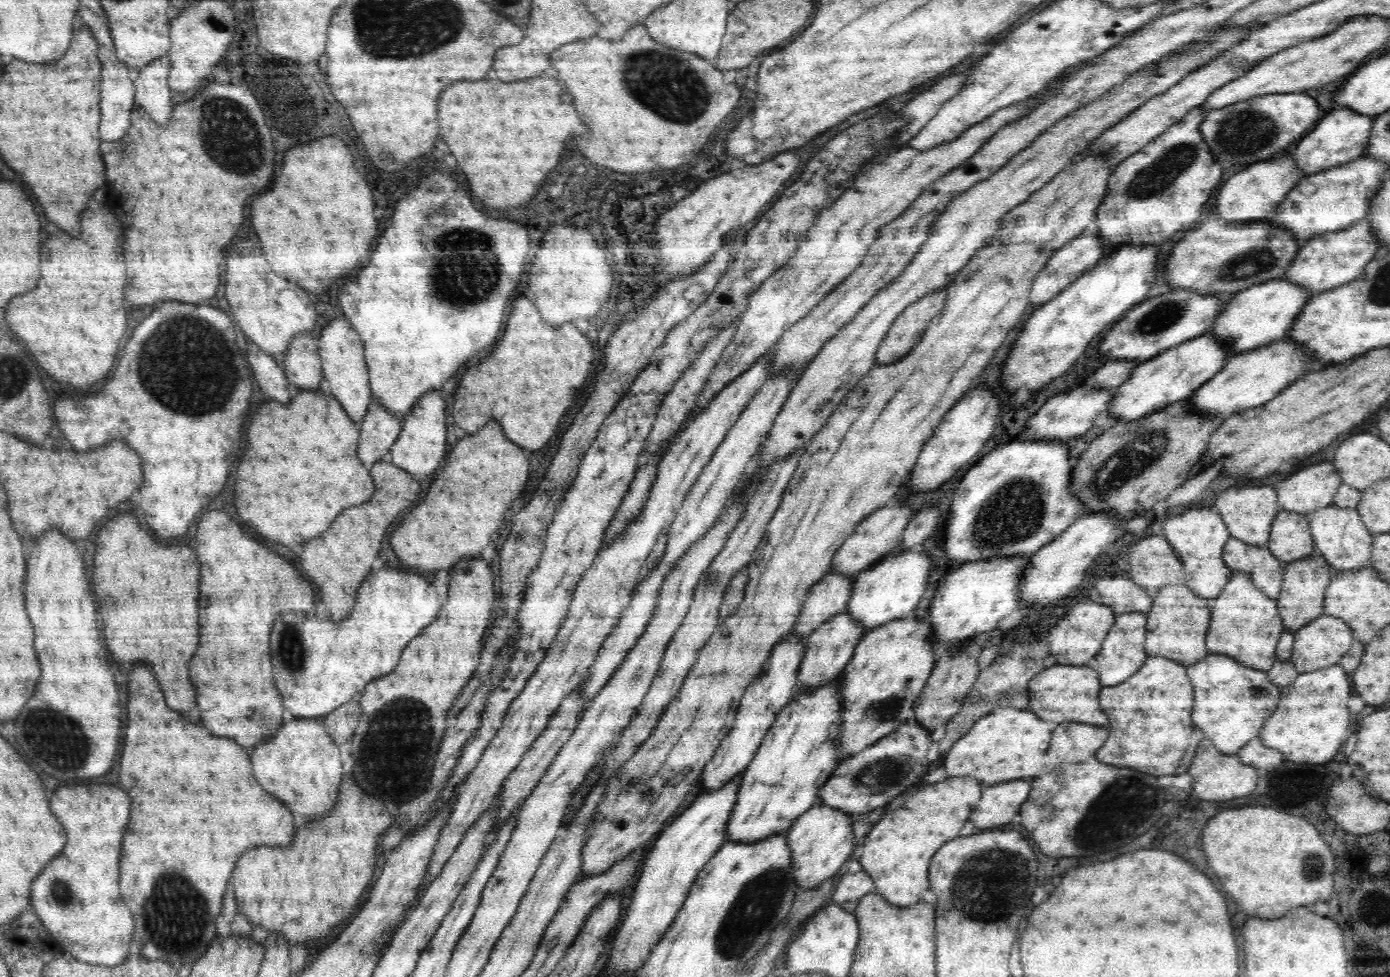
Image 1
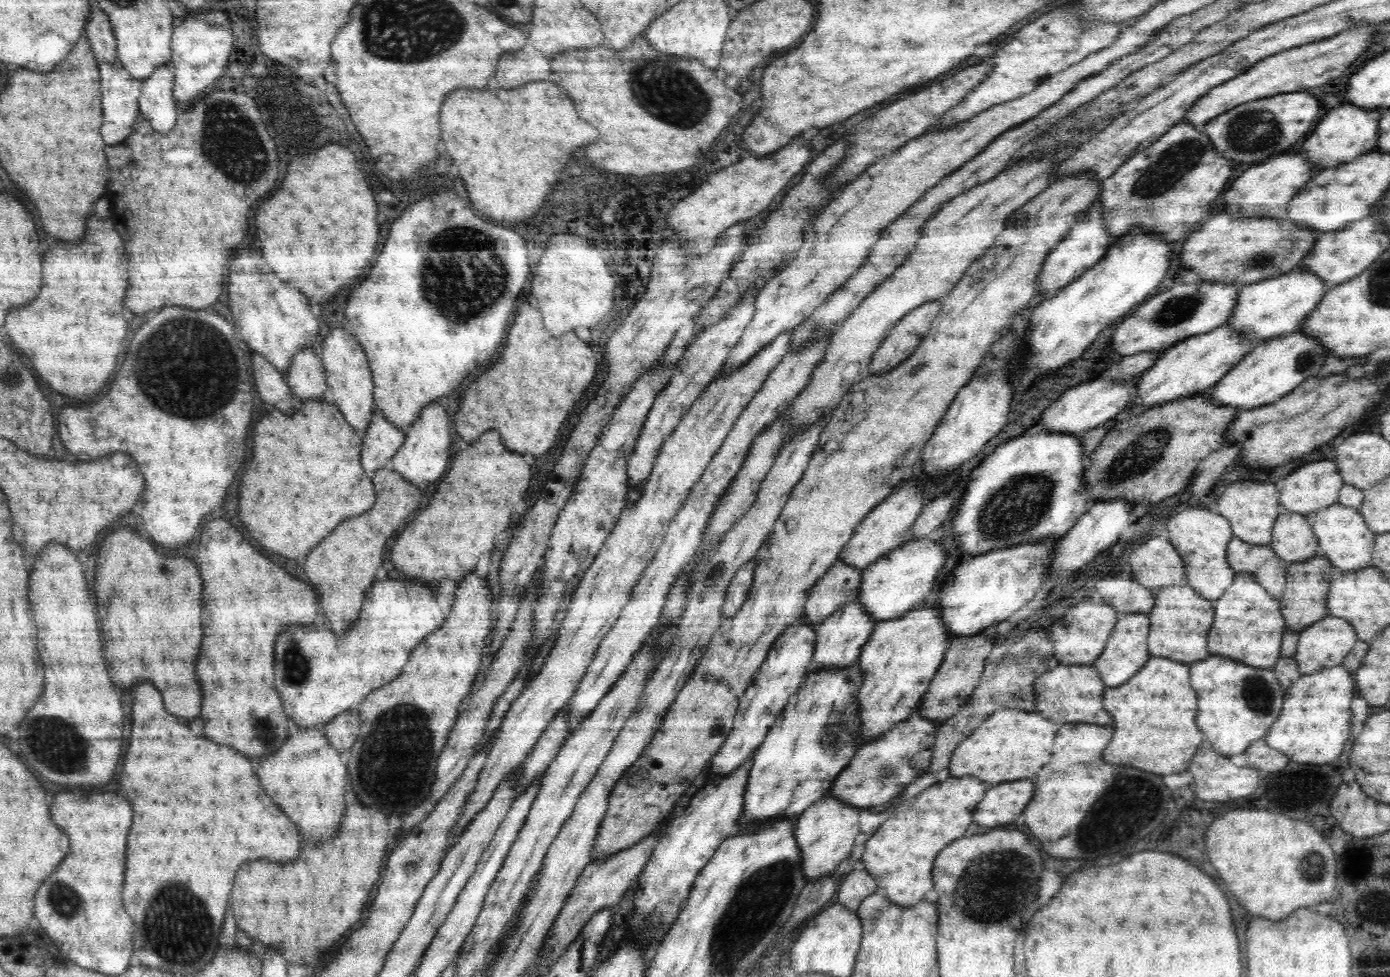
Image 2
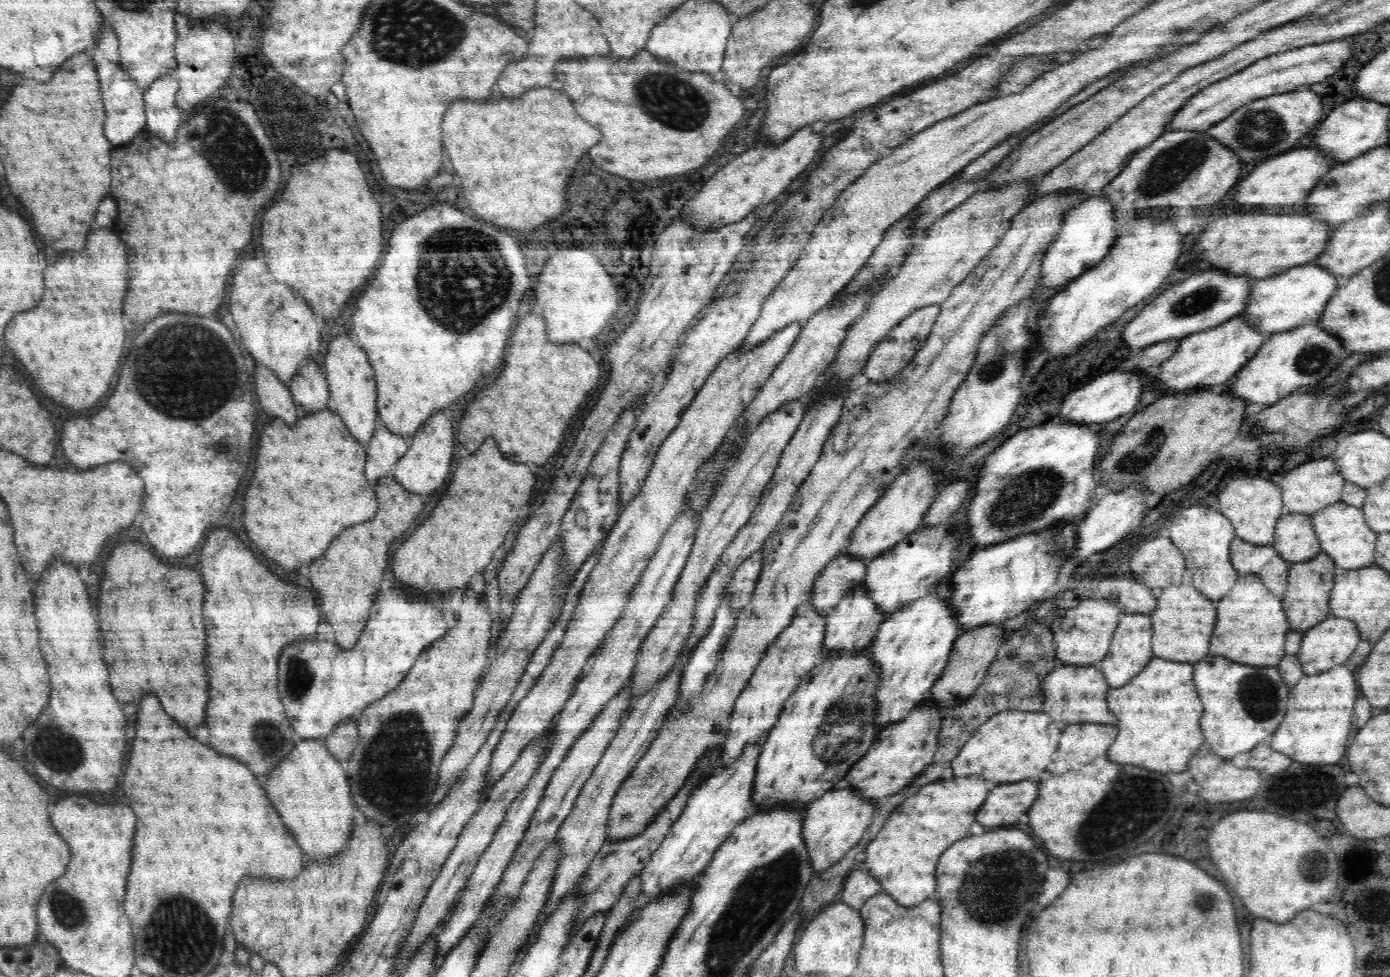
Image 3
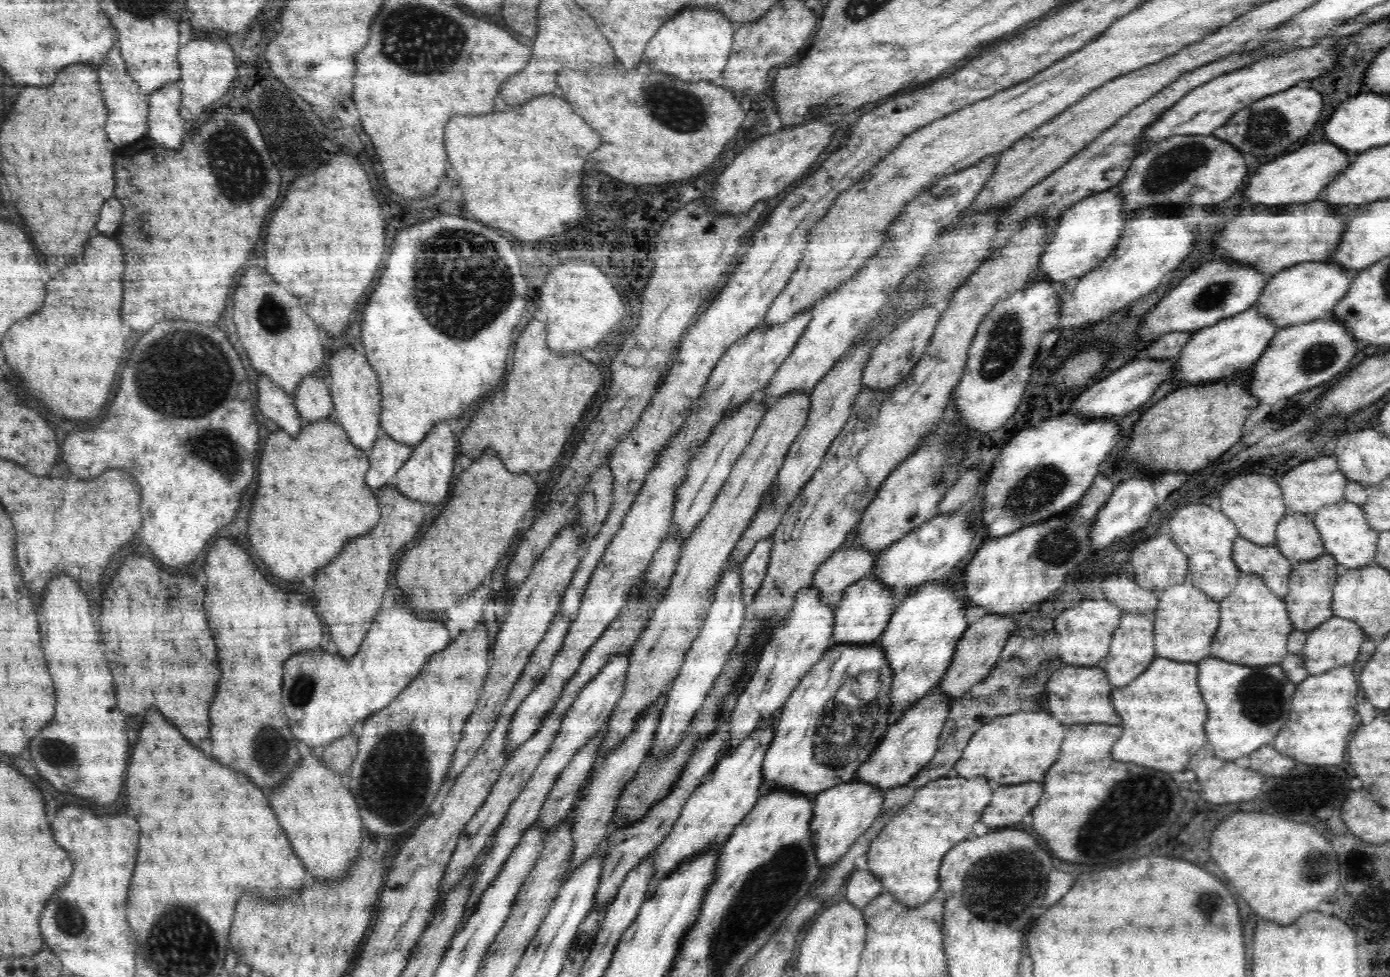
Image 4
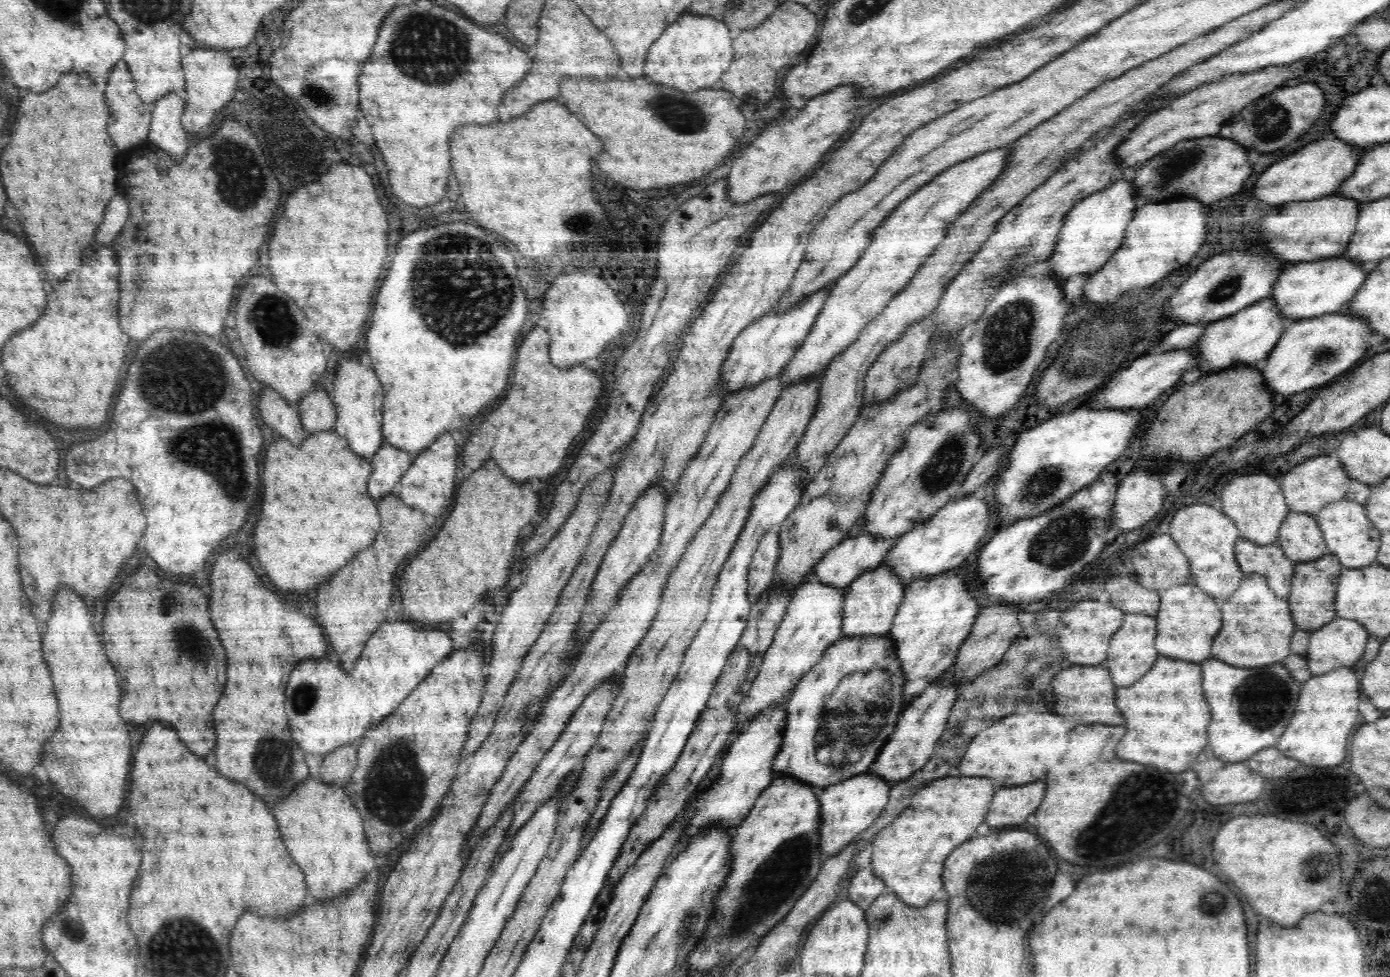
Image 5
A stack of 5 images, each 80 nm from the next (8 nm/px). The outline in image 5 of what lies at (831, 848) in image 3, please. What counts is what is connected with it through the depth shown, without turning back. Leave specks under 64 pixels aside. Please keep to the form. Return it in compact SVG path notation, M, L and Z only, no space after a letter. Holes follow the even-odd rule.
M864 772L849 776L847 780L828 785L826 788L815 788L816 799L820 801L820 851L828 856L834 856L852 843L863 830L870 828L888 804L891 785L878 775Z

